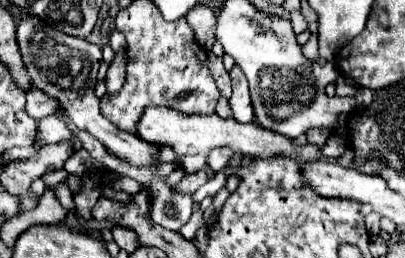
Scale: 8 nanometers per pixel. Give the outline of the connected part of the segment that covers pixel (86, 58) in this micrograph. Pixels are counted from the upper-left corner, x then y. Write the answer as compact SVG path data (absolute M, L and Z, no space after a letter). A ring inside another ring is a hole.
M23 18L23 22L17 28L17 42L21 48L21 56L25 62L25 68L37 88L41 88L45 94L59 98L63 110L67 116L75 122L77 128L87 130L89 134L97 136L107 150L111 150L117 158L125 160L127 164L135 166L147 166L157 160L157 148L151 146L145 140L139 140L137 136L131 136L129 132L123 132L115 128L109 120L105 120L99 112L99 98L93 92L93 82L97 82L97 72L103 62L101 48L97 44L91 44L83 38L67 36L47 24L43 24L39 18Z

